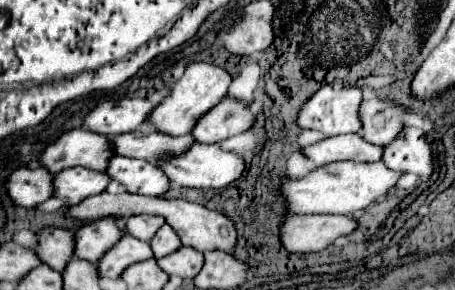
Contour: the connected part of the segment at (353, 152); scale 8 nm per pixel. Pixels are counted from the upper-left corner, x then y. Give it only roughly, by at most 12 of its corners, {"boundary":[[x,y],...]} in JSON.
{"boundary":[[358,134],[324,138],[302,148],[316,166],[354,160],[378,162],[382,146]]}

